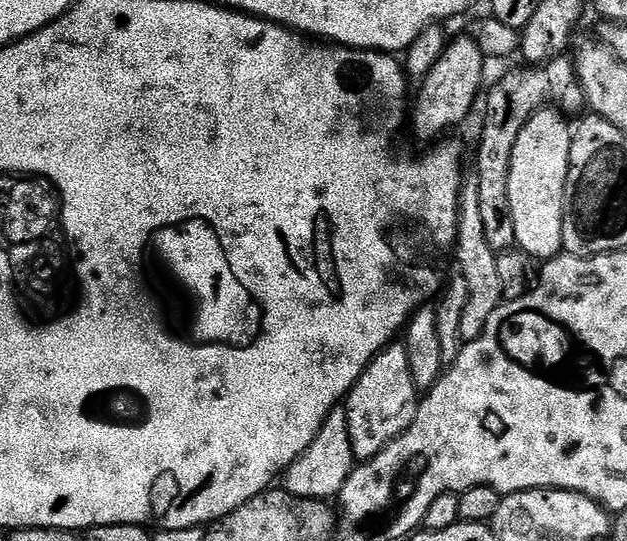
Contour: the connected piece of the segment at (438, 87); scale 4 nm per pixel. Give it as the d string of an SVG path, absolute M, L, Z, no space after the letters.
M476 38L457 39L454 43L452 40L446 46L443 57L435 61L435 69L431 69L431 73L420 84L421 92L417 95L417 104L414 107L412 104L411 107L413 135L419 142L425 143L421 145L440 140L449 133L444 131L459 126L472 113L473 106L476 103L478 106L479 96L482 94L481 82L485 79L485 63L487 64L487 56L482 53Z

